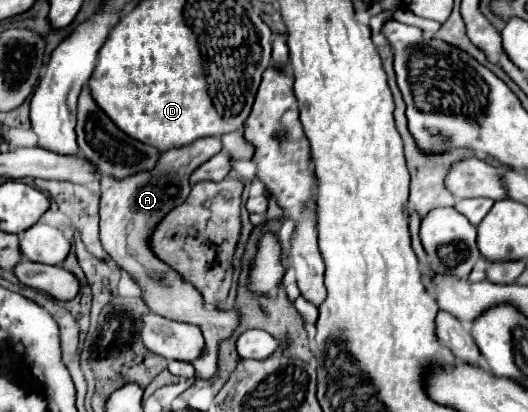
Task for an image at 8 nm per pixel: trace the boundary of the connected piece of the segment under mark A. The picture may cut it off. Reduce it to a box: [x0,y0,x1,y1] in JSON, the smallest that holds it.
[100,138,238,380]

